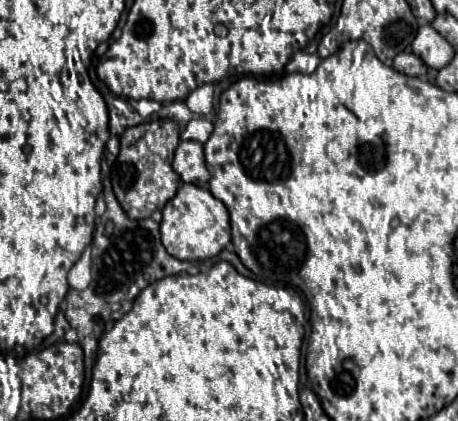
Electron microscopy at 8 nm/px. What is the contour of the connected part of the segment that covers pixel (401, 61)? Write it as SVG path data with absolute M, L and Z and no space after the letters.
M400 52L396 58L394 58L394 64L392 64L398 72L406 74L406 76L418 76L418 78L424 78L426 76L426 66L424 62L420 62L420 58L416 58L416 54L408 54L408 52Z

